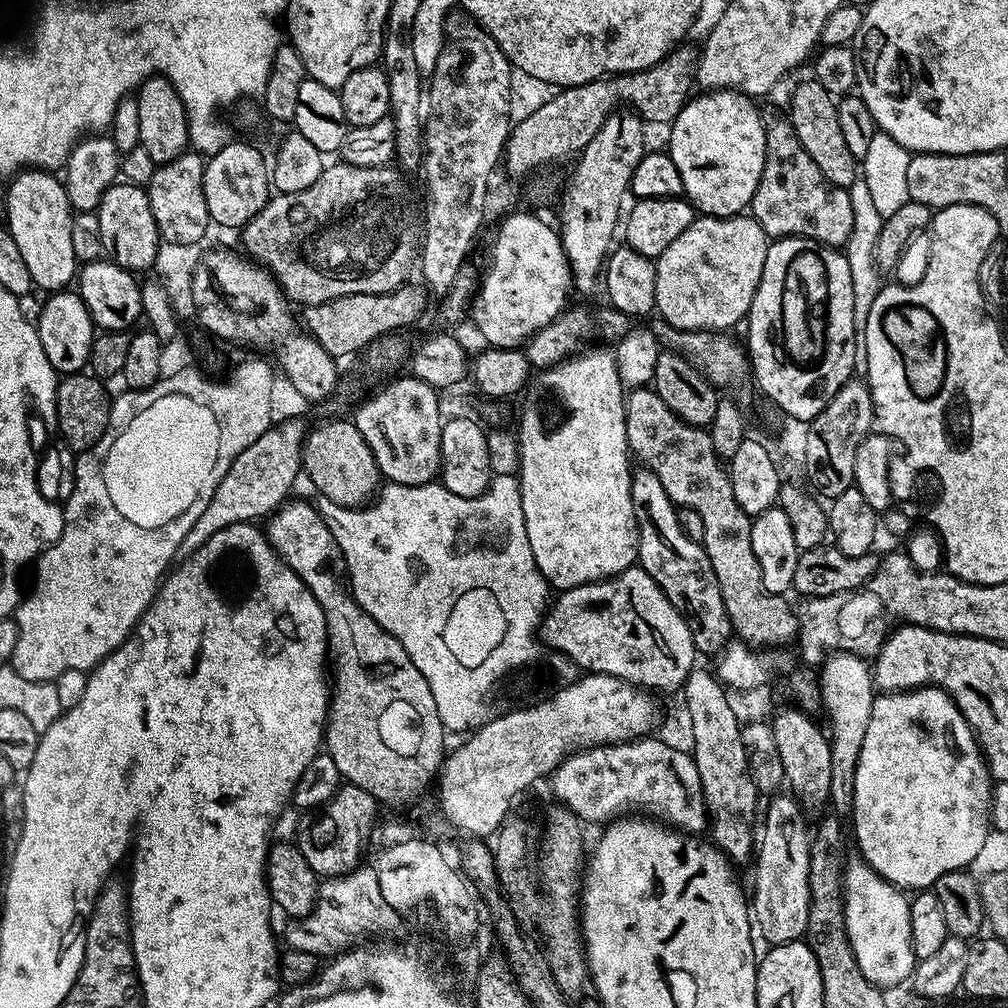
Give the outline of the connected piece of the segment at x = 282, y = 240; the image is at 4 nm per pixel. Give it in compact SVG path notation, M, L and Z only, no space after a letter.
M335 163L328 169L325 167L310 186L297 192L273 195L263 210L242 229L243 251L255 263L267 268L289 301L300 303L300 306L330 302L346 294L382 294L402 288L421 251L422 208L416 205L408 176L396 166L379 168Z

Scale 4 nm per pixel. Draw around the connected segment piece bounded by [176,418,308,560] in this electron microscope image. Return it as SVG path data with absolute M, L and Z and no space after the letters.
M288 418L282 422L277 421L263 432L262 437L242 450L223 475L210 505L206 506L206 510L179 544L177 559L191 557L218 530L234 524L254 522L264 515L267 517L285 503L299 479L298 472L302 470L307 433L308 425L302 419Z

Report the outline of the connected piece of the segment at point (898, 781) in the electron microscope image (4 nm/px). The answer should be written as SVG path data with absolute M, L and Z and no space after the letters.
M910 688L899 692L880 692L873 702L870 724L866 729L866 736L862 741L861 753L858 754L857 772L854 774L853 810L850 815L852 828L856 831L856 844L860 847L859 855L882 878L888 880L898 889L928 890L943 878L947 872L956 872L973 863L978 850L990 831L990 813L992 810L992 796L994 781L988 770L988 762L980 750L976 740L976 733L968 722L968 717L960 707L953 702L941 688Z

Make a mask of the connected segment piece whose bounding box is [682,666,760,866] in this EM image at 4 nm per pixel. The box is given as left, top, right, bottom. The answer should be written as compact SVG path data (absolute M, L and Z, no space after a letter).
M697 666L687 676L682 699L690 708L695 756L704 804L712 818L713 844L735 865L741 866L753 857L756 836L752 828L760 793L748 770L746 752L742 744L742 722L727 696L729 693L711 669Z

